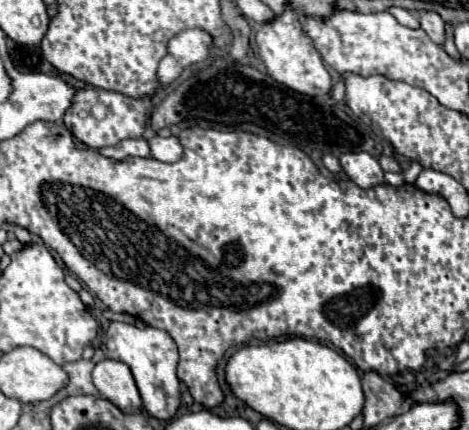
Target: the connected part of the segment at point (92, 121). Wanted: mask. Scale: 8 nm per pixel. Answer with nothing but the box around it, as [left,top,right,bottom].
[63,86,153,150]

